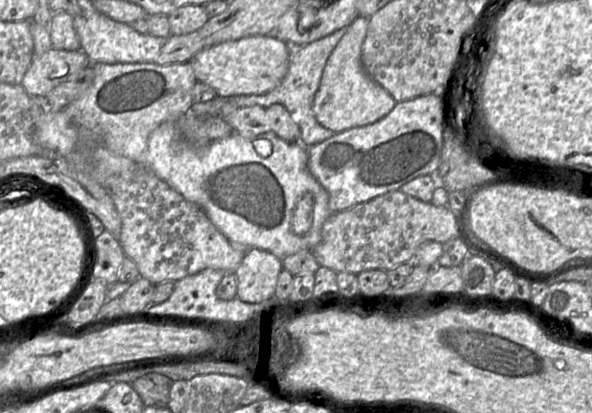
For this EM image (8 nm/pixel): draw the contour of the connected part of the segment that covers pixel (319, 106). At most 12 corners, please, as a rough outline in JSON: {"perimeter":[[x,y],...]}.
{"perimeter":[[369,18],[347,27],[312,109],[334,133],[375,123],[396,105],[366,73]]}

